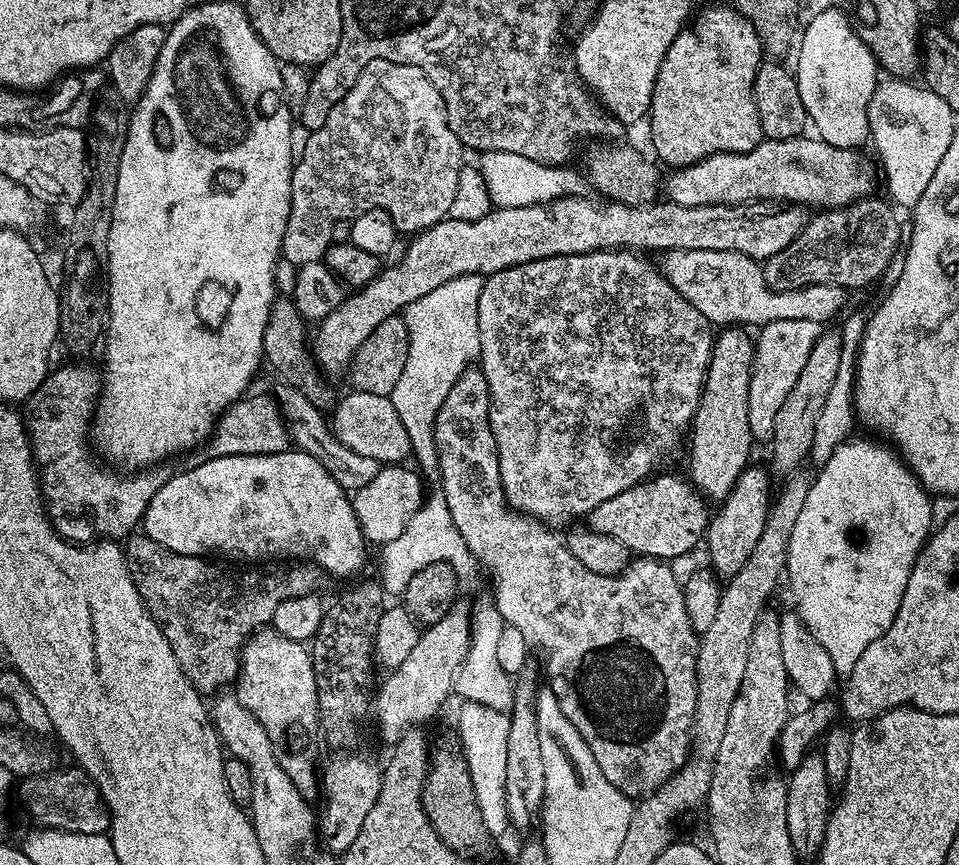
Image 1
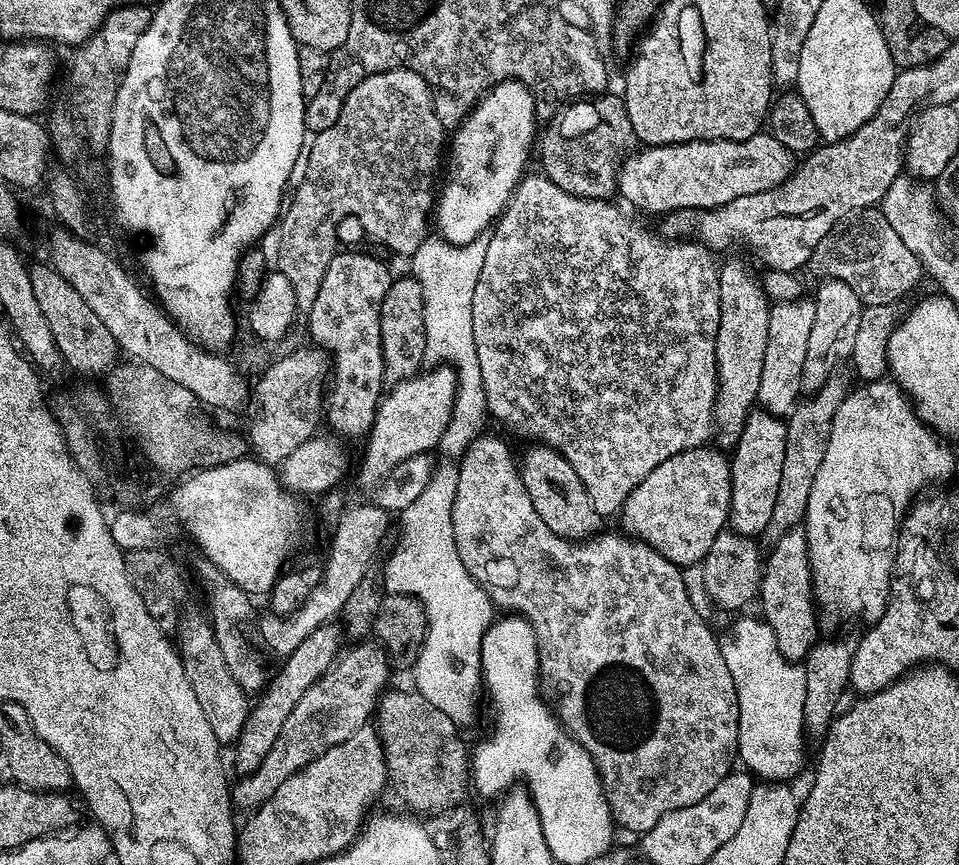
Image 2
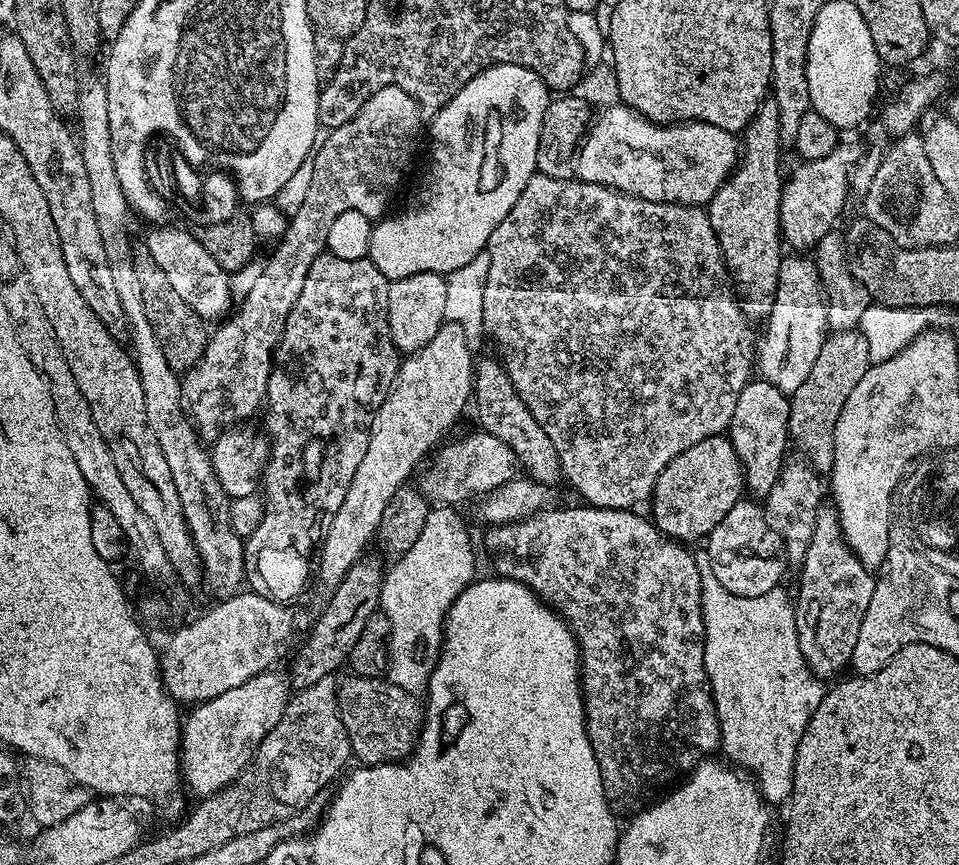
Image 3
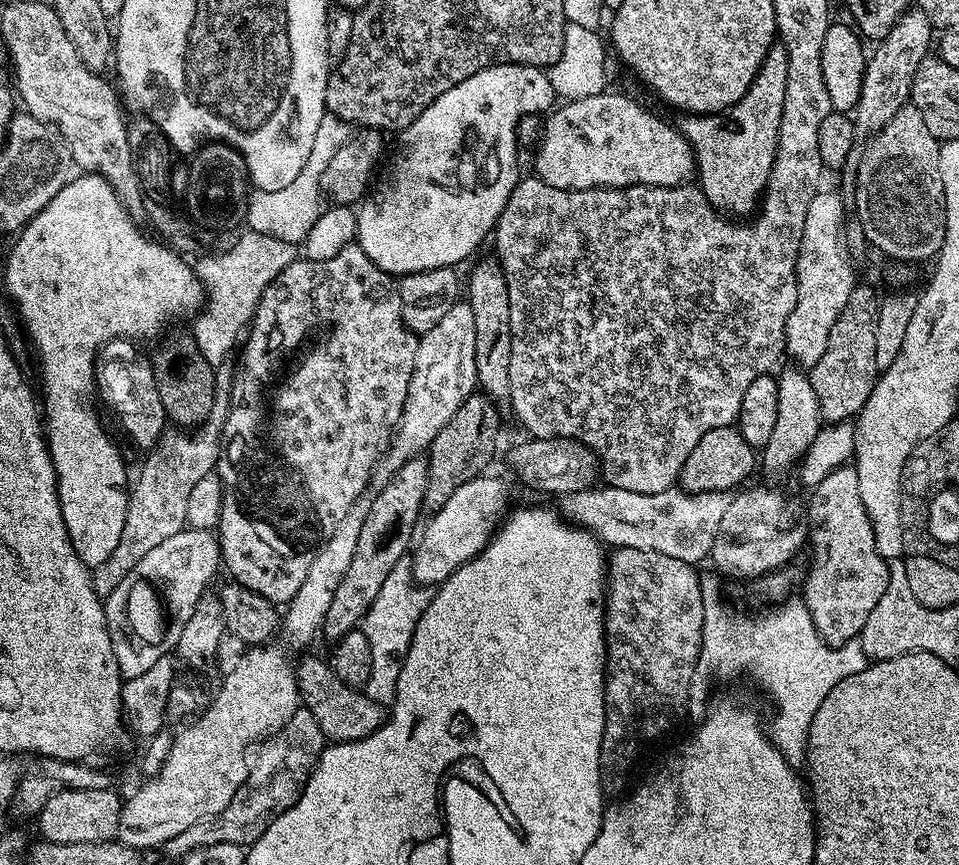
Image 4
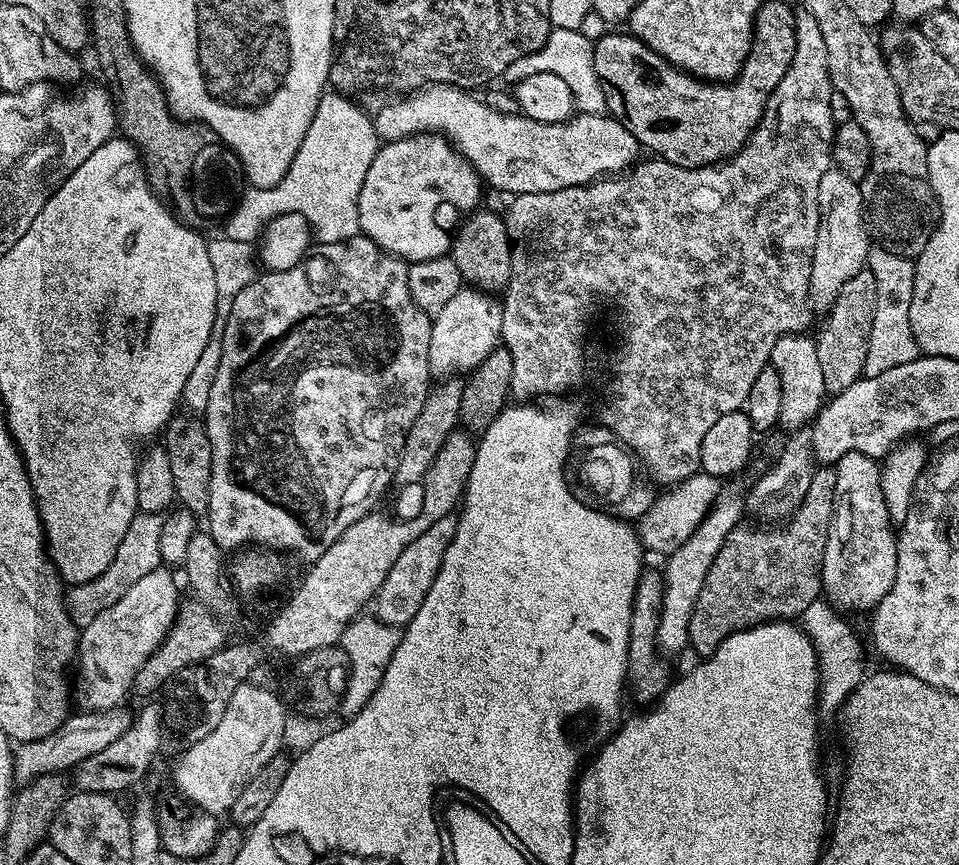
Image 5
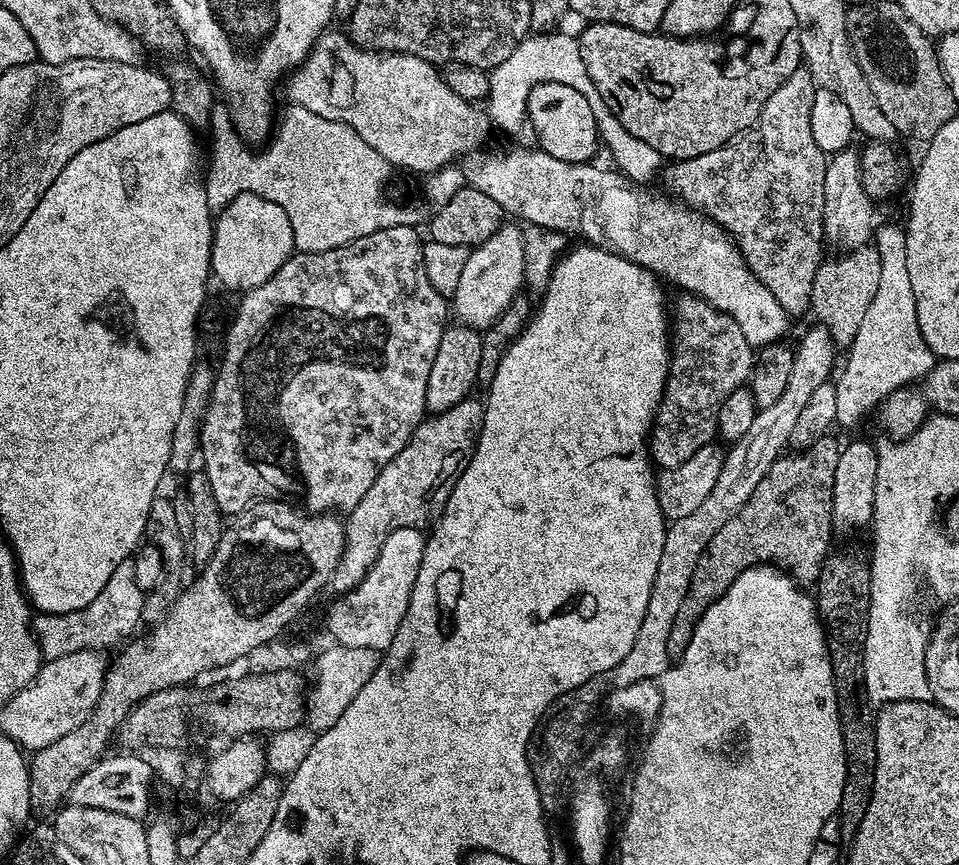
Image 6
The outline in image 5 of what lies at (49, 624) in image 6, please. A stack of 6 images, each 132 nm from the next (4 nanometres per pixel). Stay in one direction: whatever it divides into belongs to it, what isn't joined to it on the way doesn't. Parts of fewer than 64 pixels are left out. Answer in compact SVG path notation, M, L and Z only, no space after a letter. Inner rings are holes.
M140 512L130 522L130 527L126 529L126 534L122 537L122 543L118 546L118 551L114 554L114 562L85 584L74 584L67 589L66 603L68 613L72 615L72 621L77 626L85 626L95 618L96 615L106 610L107 607L114 606L114 602L125 594L134 582L150 574L154 569L161 567L160 543L162 542L162 524L164 516L155 512Z

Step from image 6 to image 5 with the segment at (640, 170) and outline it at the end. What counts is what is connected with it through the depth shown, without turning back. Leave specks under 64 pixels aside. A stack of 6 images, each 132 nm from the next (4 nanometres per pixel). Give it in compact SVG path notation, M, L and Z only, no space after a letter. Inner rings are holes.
M552 28L548 41L537 52L530 52L518 58L509 66L506 73L509 81L515 82L526 78L530 74L558 74L566 86L570 86L573 105L580 112L601 114L606 109L606 98L602 94L602 86L598 74L594 74L593 41L584 37L580 30L566 30L565 28Z

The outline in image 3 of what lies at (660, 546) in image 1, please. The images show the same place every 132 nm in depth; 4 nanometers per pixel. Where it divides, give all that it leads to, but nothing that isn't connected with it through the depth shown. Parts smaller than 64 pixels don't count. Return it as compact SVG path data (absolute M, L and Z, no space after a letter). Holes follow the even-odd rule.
M727 435L702 438L698 446L682 450L682 454L670 461L662 474L658 474L658 482L650 497L650 516L657 530L671 540L703 541L712 533L714 526L730 514L730 506L740 501L744 491L744 471Z

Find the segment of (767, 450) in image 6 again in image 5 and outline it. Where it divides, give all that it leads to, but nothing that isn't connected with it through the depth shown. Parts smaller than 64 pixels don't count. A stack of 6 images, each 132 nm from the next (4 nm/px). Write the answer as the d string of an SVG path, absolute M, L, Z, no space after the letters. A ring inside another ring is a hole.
M721 495L716 505L710 509L698 526L698 530L694 530L694 534L690 534L690 538L686 538L686 542L682 542L678 550L667 553L668 565L662 568L664 597L656 631L656 643L661 653L679 654L688 644L690 618L694 610L694 602L698 602L698 590L702 590L702 582L706 582L706 570L710 570L710 562L718 558L718 550L722 550L722 542L726 542L728 535L741 523L740 515L743 512L746 512L746 500L743 495L741 497Z

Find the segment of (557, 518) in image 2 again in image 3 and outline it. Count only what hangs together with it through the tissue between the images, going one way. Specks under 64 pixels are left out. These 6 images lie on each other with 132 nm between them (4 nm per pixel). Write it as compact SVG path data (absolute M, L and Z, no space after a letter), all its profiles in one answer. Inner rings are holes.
M489 354L475 361L474 383L472 386L474 397L474 408L476 404L476 416L480 419L479 427L486 434L494 434L516 455L517 465L524 468L529 477L538 484L555 486L561 483L562 473L560 471L560 459L558 450L554 450L554 442L550 442L550 434L538 426L538 418L530 414L526 402L514 390L514 382L510 382L510 374L506 374L504 365L500 363L495 355Z

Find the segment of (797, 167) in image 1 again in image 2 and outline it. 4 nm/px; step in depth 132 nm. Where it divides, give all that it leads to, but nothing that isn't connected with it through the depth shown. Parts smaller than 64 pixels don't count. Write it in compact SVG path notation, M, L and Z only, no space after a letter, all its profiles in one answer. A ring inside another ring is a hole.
M761 130L745 140L695 140L685 144L663 144L644 146L633 151L619 169L619 195L624 195L636 208L644 212L667 214L687 208L717 208L734 198L746 198L762 190L777 188L786 182L794 171L794 153L778 138Z

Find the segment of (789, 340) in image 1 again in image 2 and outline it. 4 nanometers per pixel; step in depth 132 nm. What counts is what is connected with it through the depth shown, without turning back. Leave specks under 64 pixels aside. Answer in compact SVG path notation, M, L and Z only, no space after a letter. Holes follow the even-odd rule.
M801 298L773 303L770 308L770 334L766 338L766 362L762 362L762 382L758 382L756 404L781 418L792 415L801 399L802 362L814 323L814 299Z

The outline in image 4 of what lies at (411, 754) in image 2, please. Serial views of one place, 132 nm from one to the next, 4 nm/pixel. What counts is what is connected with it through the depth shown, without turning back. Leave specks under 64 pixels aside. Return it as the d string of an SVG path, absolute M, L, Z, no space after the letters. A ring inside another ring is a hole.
M306 656L296 666L296 681L299 686L301 701L310 709L325 741L343 742L346 740L361 740L378 730L386 719L385 705L369 698L367 691L351 688L334 674L331 665L324 659Z

